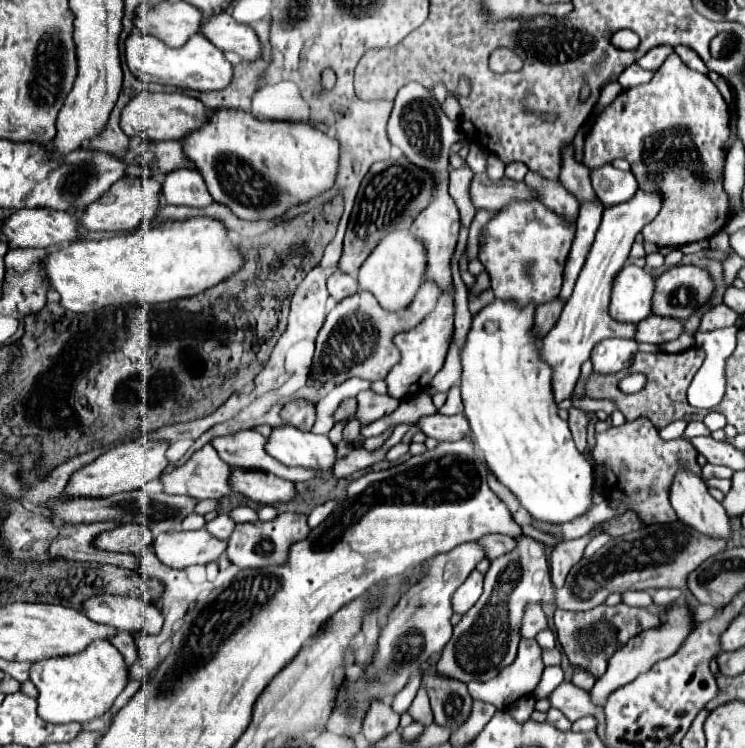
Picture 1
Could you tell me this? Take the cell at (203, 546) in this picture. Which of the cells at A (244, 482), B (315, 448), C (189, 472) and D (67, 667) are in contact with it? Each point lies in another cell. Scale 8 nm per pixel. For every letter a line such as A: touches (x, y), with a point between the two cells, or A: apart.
A: apart
B: apart
C: apart
D: apart

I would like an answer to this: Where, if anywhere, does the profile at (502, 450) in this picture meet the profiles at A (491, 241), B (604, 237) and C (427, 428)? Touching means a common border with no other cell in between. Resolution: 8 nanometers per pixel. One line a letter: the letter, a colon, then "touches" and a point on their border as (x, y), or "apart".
A: touches (515, 303)
B: touches (551, 372)
C: touches (468, 423)

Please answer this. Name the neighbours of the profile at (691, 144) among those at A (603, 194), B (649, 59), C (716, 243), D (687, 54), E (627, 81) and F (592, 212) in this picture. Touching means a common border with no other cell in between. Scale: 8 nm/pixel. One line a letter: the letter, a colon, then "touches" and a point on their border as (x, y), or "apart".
A: touches (635, 179)
B: touches (664, 60)
C: touches (717, 233)
D: touches (683, 61)
E: touches (640, 83)
F: apart

